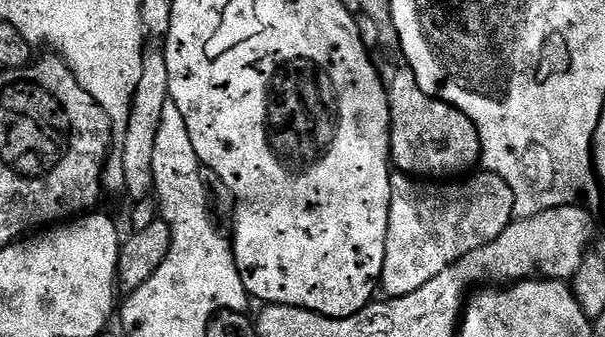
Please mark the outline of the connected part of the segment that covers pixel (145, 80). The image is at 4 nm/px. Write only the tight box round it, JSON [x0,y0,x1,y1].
[121,46,169,200]

